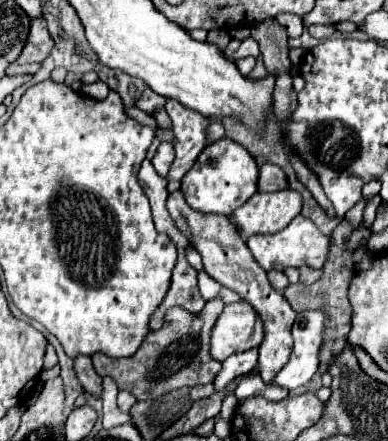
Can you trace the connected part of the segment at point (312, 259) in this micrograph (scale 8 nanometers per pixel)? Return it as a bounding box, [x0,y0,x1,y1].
[247,216,331,270]

